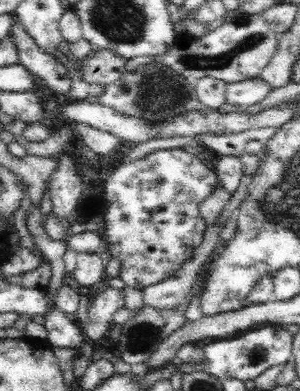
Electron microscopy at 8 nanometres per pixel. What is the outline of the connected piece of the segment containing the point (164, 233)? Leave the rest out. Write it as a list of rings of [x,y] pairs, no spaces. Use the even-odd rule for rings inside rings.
[[[184,148],[154,151],[141,158],[141,160],[127,162],[127,164],[121,163],[119,166],[109,167],[105,171],[105,185],[103,189],[105,190],[107,210],[105,210],[105,214],[103,214],[102,217],[104,248],[109,251],[111,258],[115,258],[115,260],[119,262],[118,278],[119,280],[123,280],[125,287],[127,286],[127,288],[131,288],[131,290],[143,292],[145,288],[149,288],[149,286],[153,284],[159,284],[163,282],[163,280],[167,280],[167,278],[172,278],[173,272],[177,273],[183,268],[183,264],[191,258],[193,251],[201,244],[205,236],[208,227],[204,218],[198,212],[199,204],[209,196],[209,192],[215,188],[215,184],[217,184],[216,173],[209,170],[206,163],[201,162],[197,155],[185,151]]]

